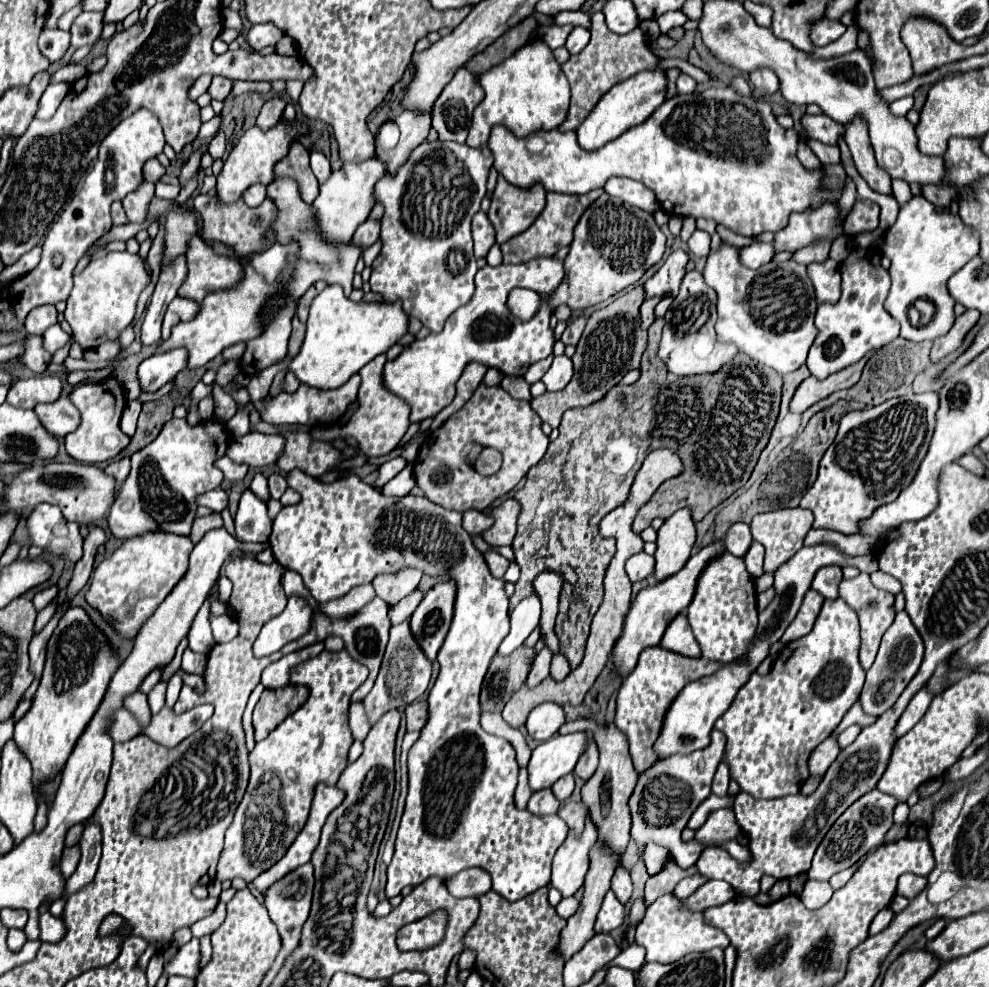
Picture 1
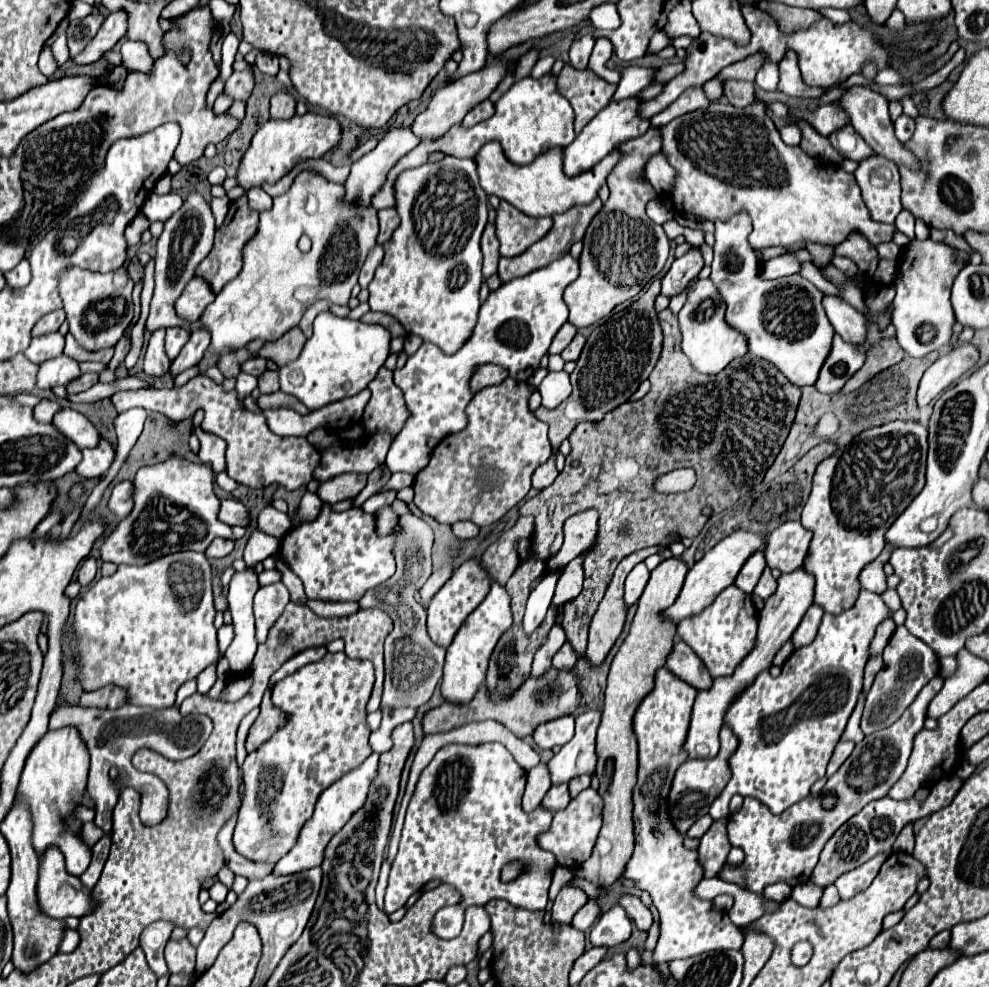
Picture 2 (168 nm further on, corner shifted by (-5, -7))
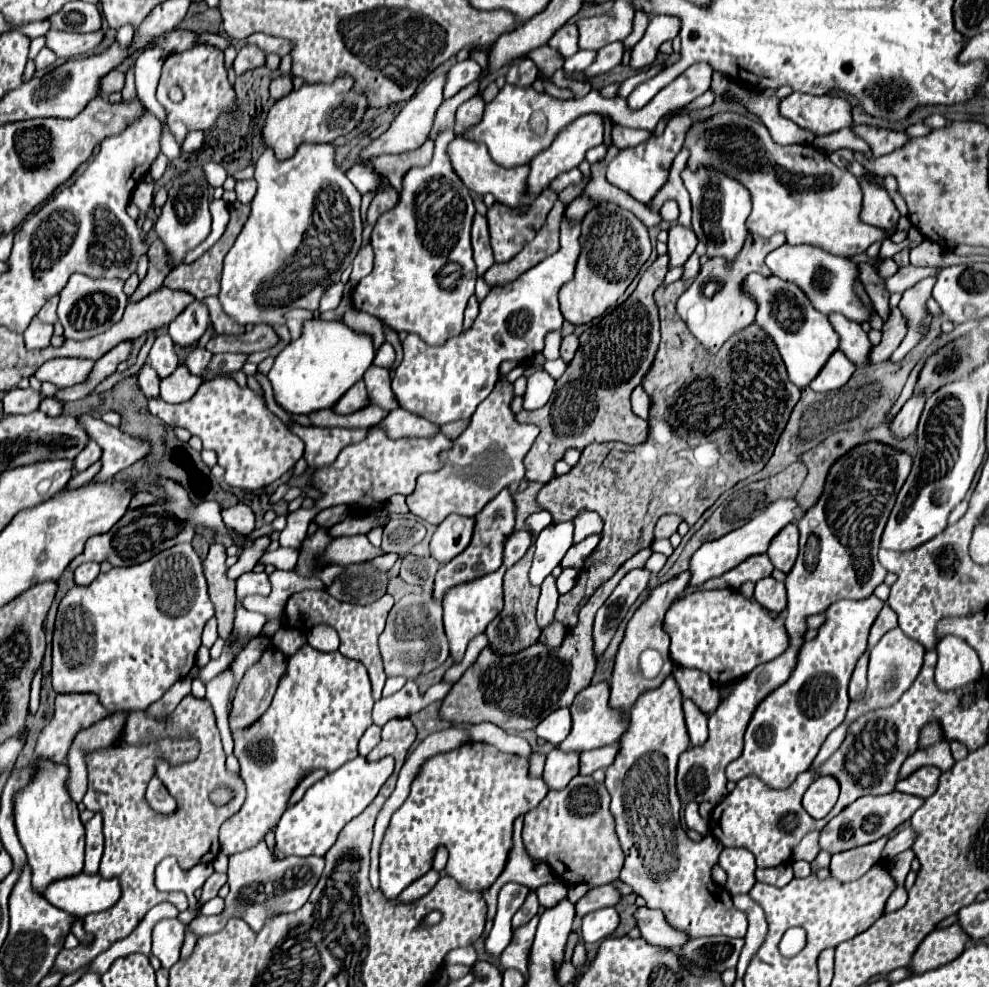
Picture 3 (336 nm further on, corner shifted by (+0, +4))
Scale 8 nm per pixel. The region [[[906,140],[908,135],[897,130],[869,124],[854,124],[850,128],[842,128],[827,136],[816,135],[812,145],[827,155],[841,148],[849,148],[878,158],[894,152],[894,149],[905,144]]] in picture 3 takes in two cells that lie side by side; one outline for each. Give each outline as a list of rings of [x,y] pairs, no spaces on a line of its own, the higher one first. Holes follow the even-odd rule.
[[[854,124],[850,126],[851,132],[857,137],[864,140],[869,145],[869,156],[878,158],[894,149],[905,144],[908,135],[889,128],[881,128],[879,126],[870,126],[869,124]]]
[[[842,128],[827,136],[816,135],[812,145],[821,152],[824,151],[827,155],[841,148],[849,148],[855,152],[861,151],[868,155],[871,149],[867,142],[861,140],[861,138],[857,138],[853,132],[851,132],[851,128]]]

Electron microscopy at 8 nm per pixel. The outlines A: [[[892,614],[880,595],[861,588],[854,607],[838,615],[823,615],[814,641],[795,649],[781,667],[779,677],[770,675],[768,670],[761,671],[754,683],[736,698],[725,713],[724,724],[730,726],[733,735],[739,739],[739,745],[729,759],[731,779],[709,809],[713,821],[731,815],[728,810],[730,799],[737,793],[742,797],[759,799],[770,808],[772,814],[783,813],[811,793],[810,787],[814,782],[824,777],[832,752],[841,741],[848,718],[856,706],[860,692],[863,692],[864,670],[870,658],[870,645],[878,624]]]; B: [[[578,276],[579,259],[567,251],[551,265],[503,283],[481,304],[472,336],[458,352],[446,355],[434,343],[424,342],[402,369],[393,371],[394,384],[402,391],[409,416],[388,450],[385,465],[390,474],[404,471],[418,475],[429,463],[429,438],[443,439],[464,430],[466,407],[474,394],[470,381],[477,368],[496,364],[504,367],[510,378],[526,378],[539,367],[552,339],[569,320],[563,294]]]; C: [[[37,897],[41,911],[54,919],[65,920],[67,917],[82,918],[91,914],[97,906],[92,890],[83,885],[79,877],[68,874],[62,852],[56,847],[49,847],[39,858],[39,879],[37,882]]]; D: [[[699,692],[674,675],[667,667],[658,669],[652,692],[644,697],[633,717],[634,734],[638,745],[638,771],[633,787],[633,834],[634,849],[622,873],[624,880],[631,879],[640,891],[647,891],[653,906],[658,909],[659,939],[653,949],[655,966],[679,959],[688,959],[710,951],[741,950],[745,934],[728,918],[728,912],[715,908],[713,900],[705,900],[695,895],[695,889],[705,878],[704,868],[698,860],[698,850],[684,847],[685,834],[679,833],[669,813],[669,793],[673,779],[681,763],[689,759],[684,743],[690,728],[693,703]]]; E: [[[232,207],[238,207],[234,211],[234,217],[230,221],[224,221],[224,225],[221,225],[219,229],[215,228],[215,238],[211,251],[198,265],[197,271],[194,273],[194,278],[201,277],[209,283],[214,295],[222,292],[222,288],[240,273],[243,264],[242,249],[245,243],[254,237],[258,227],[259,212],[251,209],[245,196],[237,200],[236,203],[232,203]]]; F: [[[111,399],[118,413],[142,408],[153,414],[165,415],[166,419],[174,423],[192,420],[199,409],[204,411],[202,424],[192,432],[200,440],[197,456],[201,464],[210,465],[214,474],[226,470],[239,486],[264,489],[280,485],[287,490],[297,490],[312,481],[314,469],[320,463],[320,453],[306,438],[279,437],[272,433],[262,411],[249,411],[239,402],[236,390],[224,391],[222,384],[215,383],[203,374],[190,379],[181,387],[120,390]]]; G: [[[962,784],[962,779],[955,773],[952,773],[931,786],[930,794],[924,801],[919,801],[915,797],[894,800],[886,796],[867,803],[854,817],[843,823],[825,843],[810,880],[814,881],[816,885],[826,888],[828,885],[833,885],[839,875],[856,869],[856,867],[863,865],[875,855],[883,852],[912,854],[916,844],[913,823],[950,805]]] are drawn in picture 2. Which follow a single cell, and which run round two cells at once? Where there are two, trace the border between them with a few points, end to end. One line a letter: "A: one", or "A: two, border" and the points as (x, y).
A: one
B: one
C: one
D: one
E: one
F: two, border (200, 427), (201, 430), (218, 436), (225, 443), (225, 469)
G: two, border (912, 823), (910, 822), (895, 837), (891, 846), (892, 851)

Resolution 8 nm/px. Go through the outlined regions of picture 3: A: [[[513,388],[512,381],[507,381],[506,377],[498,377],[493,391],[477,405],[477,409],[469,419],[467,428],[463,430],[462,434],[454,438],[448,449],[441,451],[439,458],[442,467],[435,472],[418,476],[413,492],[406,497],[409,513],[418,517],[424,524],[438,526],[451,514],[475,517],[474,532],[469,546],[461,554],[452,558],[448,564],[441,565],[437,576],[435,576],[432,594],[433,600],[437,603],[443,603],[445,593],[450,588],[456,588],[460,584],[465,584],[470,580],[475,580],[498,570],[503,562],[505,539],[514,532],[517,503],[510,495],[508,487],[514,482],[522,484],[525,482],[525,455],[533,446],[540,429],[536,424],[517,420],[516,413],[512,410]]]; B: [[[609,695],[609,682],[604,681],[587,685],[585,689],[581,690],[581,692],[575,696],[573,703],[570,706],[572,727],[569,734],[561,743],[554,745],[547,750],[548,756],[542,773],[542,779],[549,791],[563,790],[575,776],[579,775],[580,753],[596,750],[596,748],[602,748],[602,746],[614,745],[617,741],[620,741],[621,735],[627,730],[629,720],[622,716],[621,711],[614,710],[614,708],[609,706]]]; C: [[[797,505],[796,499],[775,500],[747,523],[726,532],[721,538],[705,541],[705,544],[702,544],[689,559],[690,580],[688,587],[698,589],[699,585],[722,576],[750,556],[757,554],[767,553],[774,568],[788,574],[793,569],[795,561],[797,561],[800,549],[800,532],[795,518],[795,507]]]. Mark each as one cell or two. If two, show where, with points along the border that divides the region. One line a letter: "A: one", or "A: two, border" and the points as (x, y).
A: two, border (507, 488), (501, 489), (474, 516)
B: two, border (552, 747), (562, 751), (577, 751), (579, 753)
C: two, border (795, 521), (787, 523), (771, 539), (766, 552)

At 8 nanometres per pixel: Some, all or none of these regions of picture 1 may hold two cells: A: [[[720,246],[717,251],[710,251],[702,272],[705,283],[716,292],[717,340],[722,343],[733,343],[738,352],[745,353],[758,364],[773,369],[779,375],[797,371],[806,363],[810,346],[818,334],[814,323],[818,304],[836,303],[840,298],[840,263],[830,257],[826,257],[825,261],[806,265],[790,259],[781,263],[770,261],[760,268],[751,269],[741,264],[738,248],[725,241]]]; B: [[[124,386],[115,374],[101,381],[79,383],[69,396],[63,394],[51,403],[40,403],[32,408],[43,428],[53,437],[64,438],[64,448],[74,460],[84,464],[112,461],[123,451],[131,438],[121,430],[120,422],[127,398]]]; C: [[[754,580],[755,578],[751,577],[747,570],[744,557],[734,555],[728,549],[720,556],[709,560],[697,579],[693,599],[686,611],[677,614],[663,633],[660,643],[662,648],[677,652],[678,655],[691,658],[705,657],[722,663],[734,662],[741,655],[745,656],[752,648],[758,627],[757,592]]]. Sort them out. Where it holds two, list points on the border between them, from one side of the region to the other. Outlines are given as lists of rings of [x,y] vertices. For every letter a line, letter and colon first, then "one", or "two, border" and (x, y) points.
A: two, border (806, 265), (805, 270), (818, 303)
B: two, border (68, 396), (68, 399), (79, 412), (79, 422), (64, 437)
C: two, border (685, 612), (685, 618), (688, 621), (702, 656)

